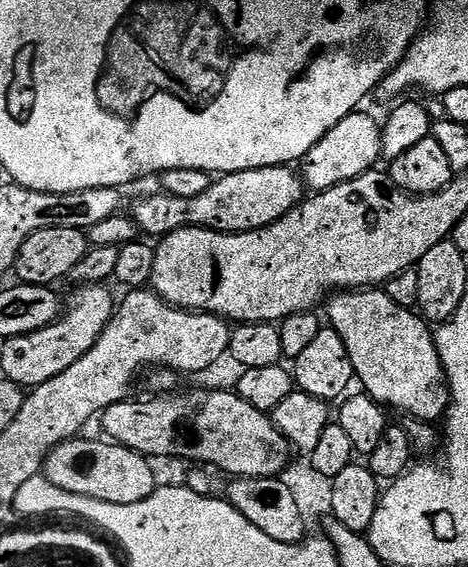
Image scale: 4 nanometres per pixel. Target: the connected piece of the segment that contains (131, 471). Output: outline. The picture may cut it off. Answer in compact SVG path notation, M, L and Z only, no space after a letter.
M80 436L55 446L47 455L45 477L65 492L109 504L137 504L148 498L157 488L155 470L151 467L154 465L136 450L110 440L102 441L90 442L87 436Z

